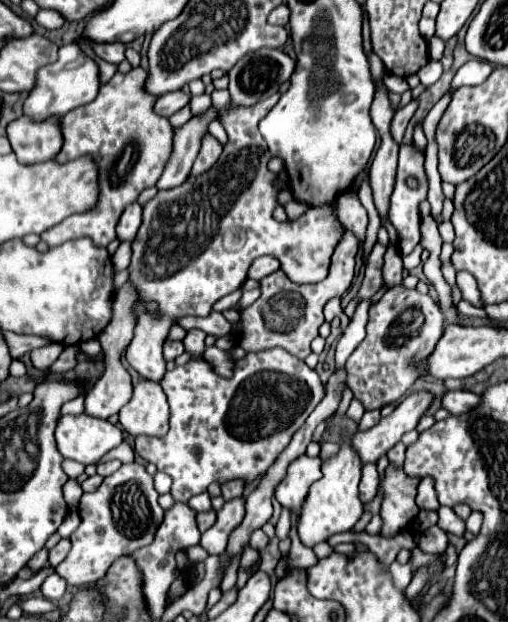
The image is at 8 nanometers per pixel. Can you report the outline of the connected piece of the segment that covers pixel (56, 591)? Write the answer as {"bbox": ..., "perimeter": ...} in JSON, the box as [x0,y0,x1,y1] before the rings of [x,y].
{"bbox":[41,573,67,601],"perimeter":[[[51,573],[41,585],[41,593],[49,601],[59,601],[65,593],[65,587],[67,587],[67,581],[63,581],[57,573]]]}

